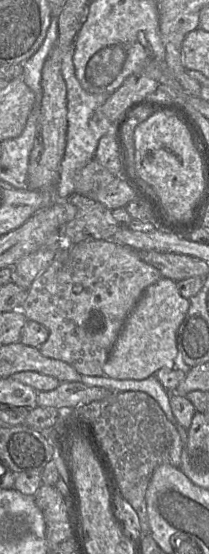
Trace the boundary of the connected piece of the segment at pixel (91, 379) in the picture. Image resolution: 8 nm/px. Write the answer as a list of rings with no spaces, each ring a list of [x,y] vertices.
[[[83,375],[81,382],[90,387],[103,387],[112,392],[142,391],[154,398],[165,413],[167,419],[176,427],[181,437],[183,450],[179,469],[192,481],[192,479],[188,476],[189,468],[193,468],[187,451],[188,434],[186,434],[182,425],[177,422],[172,412],[170,406],[171,393],[162,386],[155,375],[142,380],[118,380],[107,376]]]

